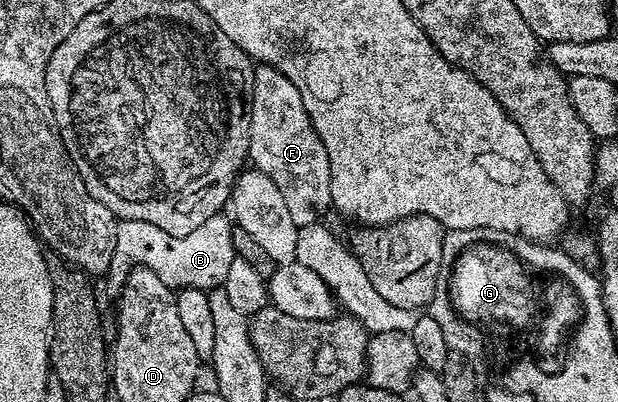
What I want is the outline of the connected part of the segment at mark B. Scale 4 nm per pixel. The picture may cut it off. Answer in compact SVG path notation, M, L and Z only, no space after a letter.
M225 213L204 220L204 224L196 228L196 232L188 232L188 236L183 238L173 238L168 232L151 226L145 231L147 234L134 239L134 233L140 230L139 223L136 222L123 221L120 230L116 251L120 262L123 262L126 268L138 267L151 270L171 288L191 286L209 292L221 287L228 276L228 264L232 264L236 256L232 244L232 222Z

